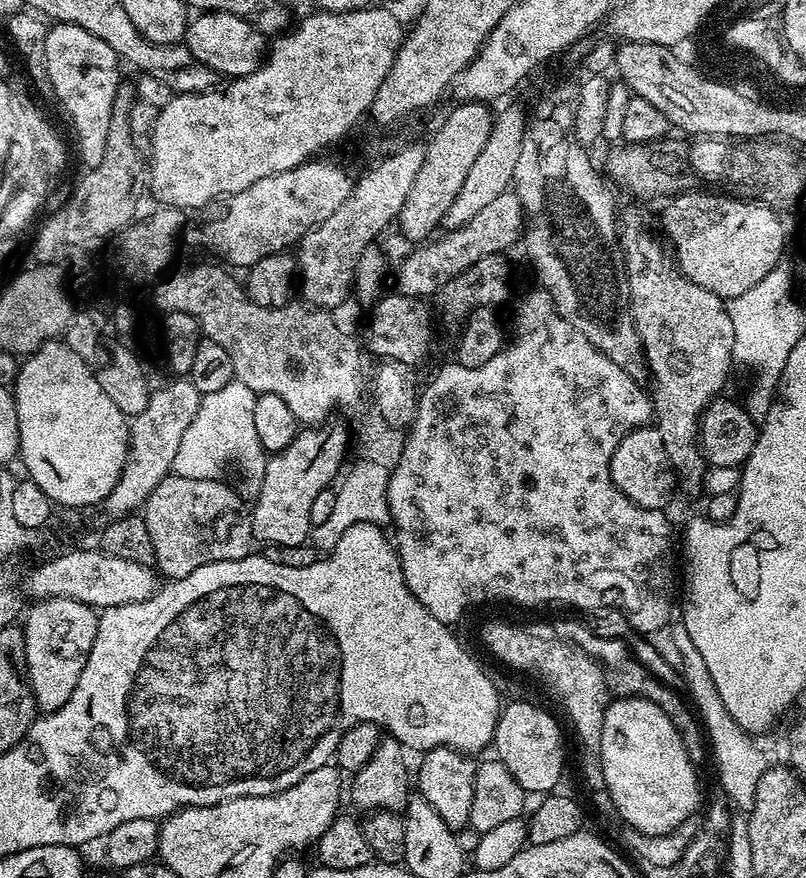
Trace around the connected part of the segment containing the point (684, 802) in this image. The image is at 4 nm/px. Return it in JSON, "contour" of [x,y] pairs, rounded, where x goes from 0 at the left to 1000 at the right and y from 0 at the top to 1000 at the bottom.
{"contour":[[[772,794],[761,796],[749,810],[747,831],[742,839],[744,862],[742,869],[749,883],[749,897],[754,903],[758,919],[779,937],[787,948],[803,952],[824,952],[835,948],[846,936],[860,933],[864,919],[871,916],[868,893],[864,890],[864,875],[860,862],[855,861],[845,834],[823,809],[797,794]]]}

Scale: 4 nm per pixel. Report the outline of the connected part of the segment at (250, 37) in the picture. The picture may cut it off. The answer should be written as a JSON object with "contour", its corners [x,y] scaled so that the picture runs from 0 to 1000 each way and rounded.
{"contour":[[[254,14],[234,26],[231,54],[242,68],[261,75],[261,80],[274,88],[297,89],[309,87],[329,67],[330,42],[320,35],[316,26],[301,23],[300,19],[280,14]]]}

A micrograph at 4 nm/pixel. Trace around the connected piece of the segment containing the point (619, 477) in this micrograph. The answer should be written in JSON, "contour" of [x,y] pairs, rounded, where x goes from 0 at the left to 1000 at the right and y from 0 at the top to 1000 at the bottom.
{"contour":[[[811,485],[788,487],[777,494],[777,499],[772,499],[772,503],[767,503],[762,522],[757,522],[757,540],[762,551],[798,579],[828,580],[828,574],[834,569],[834,559],[841,556],[840,540],[831,522],[826,522],[826,503],[821,503],[821,494]]]}

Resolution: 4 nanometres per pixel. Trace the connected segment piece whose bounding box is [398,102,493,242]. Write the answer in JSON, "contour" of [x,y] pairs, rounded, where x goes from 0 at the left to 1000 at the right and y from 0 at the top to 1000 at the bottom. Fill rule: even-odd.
{"contour":[[[571,116],[567,123],[546,141],[546,147],[536,155],[536,161],[526,169],[526,183],[514,203],[504,228],[494,247],[494,256],[501,269],[511,276],[526,276],[537,268],[535,265],[548,255],[553,239],[563,230],[568,216],[573,216],[573,207],[588,189],[588,180],[598,175],[598,166],[603,166],[603,157],[608,157],[612,129],[605,128],[607,120],[600,116]]]}

